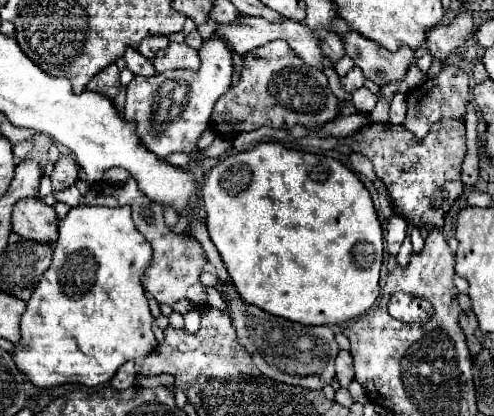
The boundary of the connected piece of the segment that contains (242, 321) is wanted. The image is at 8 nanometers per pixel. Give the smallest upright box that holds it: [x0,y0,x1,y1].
[222,285,338,389]

